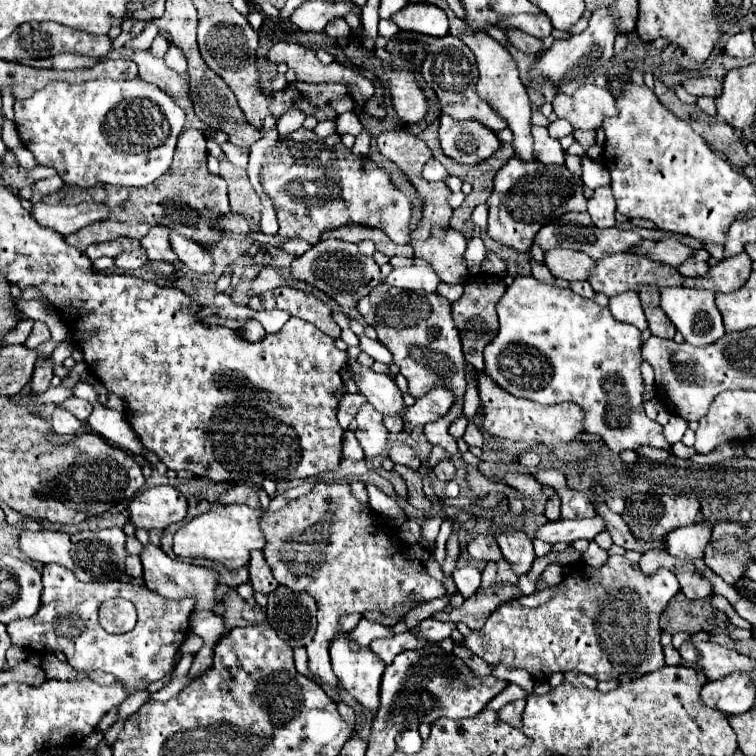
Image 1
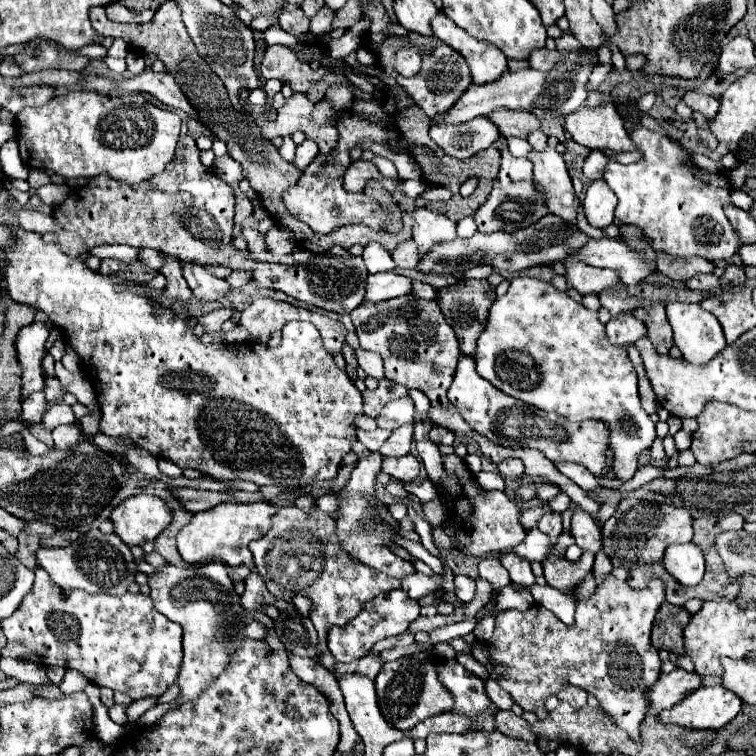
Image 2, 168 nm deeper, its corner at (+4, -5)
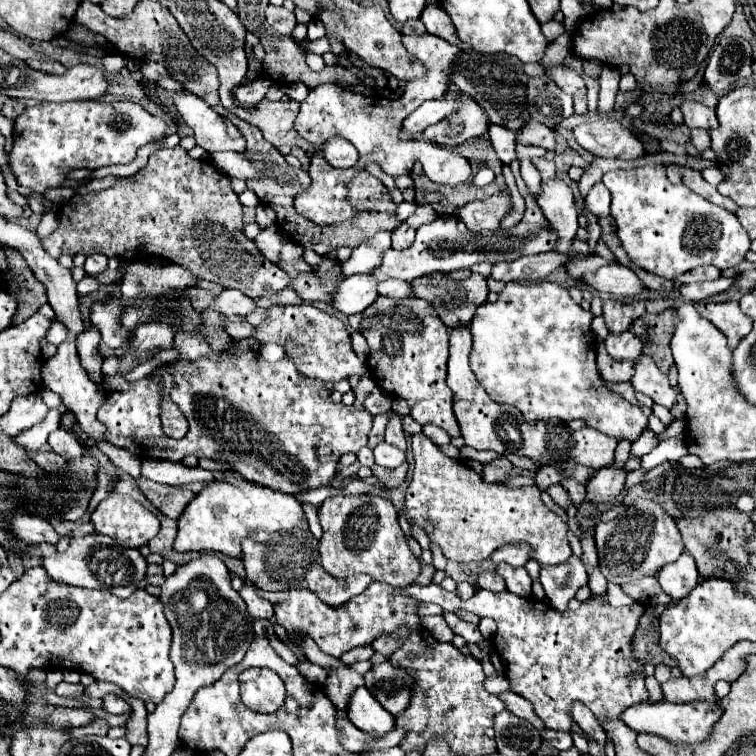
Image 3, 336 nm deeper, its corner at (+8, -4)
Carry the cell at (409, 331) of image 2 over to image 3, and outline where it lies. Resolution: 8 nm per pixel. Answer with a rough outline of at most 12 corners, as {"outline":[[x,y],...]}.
{"outline":[[424,299],[348,317],[378,387],[460,437],[448,327]]}

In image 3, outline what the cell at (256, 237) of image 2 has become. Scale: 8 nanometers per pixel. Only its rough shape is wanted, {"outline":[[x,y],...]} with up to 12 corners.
{"outline":[[278,225],[262,229],[254,241],[268,261],[280,263],[288,237]]}

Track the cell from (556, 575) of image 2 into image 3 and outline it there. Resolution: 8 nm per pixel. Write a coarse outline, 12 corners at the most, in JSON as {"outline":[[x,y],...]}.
{"outline":[[572,555],[564,565],[540,569],[552,609],[562,613],[588,583],[584,563]]}

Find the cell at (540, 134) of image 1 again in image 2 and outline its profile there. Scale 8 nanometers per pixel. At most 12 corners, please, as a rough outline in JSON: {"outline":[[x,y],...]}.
{"outline":[[530,150],[548,210],[576,224],[576,194],[562,154]]}

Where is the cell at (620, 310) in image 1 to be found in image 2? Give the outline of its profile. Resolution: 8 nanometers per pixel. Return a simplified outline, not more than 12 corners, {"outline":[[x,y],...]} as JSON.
{"outline":[[622,312],[606,324],[612,344],[634,344],[646,336],[634,312]]}

